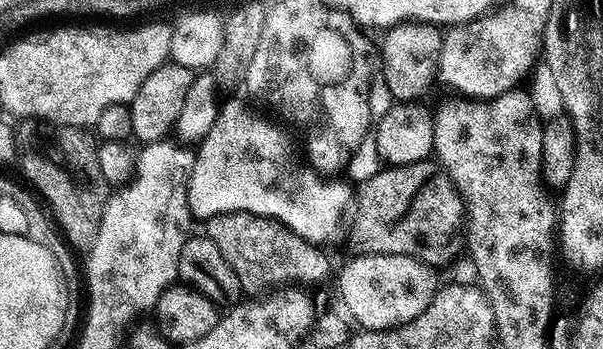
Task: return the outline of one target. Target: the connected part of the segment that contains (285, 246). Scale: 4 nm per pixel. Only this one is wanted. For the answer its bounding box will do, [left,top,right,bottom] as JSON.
[204,213,330,295]

